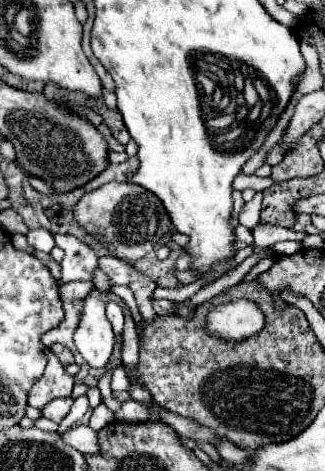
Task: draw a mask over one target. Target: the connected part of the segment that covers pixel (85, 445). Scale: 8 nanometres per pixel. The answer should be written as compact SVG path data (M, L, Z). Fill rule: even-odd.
M88 425L70 427L68 431L62 433L62 439L64 439L66 445L78 449L80 453L92 455L92 453L98 453L98 449L100 449L98 447L98 439L96 439L96 431L90 429Z

